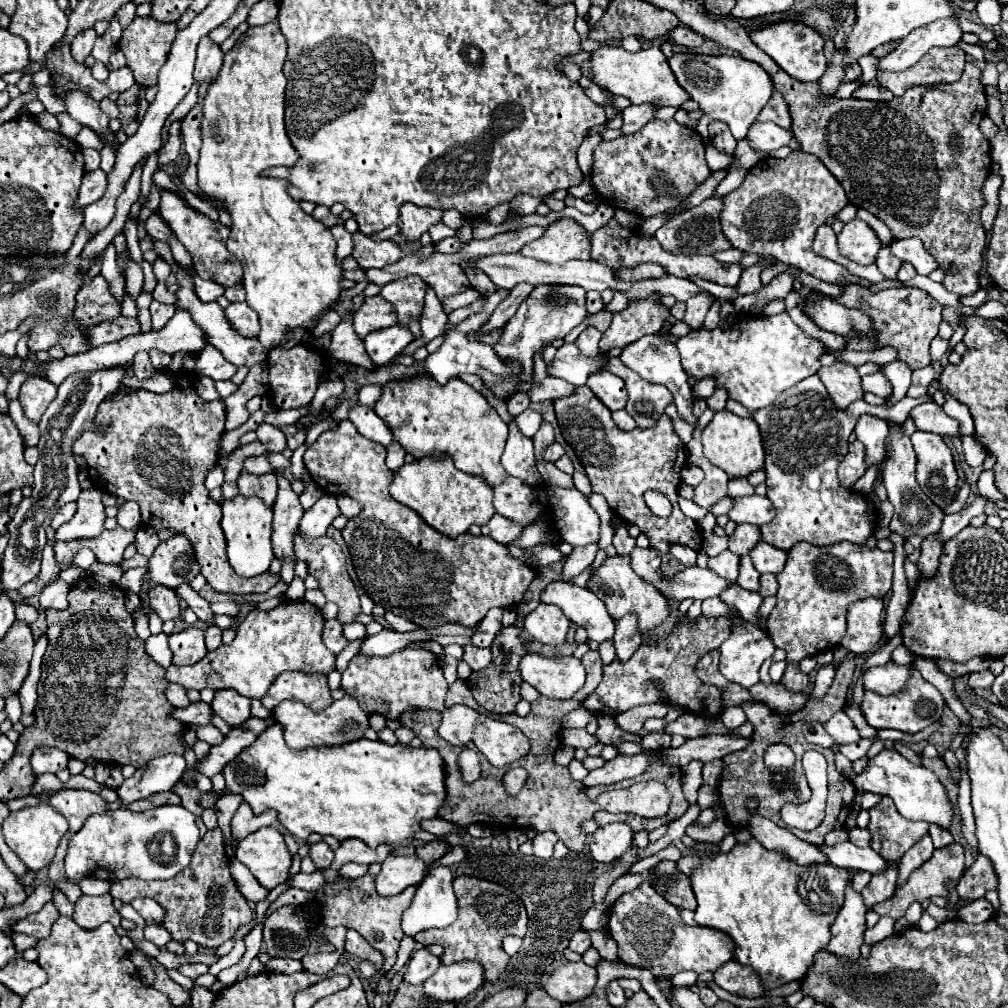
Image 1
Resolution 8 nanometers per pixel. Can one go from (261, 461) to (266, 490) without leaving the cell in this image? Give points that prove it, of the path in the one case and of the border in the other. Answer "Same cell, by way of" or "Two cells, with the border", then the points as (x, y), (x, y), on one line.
Two cells, with the border (243, 469), (247, 470), (250, 474), (258, 476), (273, 471)

